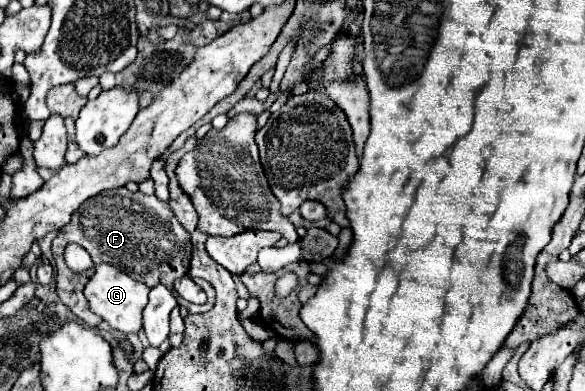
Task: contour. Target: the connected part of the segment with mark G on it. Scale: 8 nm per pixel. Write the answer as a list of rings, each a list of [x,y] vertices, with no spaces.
[[[108,263],[98,265],[96,273],[92,275],[92,279],[84,287],[84,295],[90,303],[90,309],[98,317],[110,319],[110,327],[124,333],[124,335],[138,333],[142,329],[142,311],[144,311],[144,305],[148,303],[148,293],[150,293],[148,285],[134,281],[120,267],[114,267]]]

